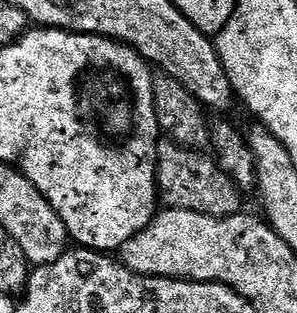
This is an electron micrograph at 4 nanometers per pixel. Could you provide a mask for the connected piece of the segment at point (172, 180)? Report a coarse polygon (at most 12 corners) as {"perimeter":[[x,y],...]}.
{"perimeter":[[157,144],[164,205],[226,218],[242,191],[208,153]]}

